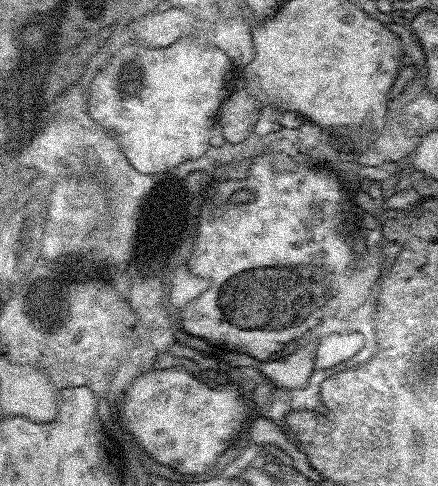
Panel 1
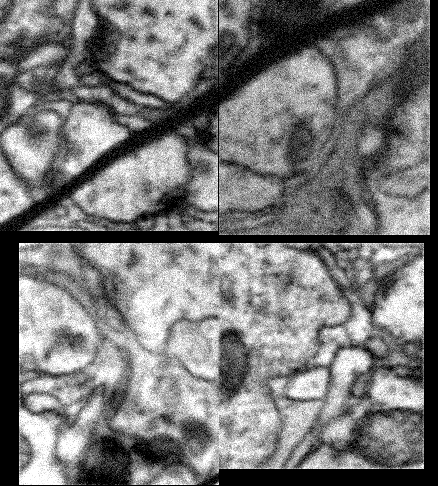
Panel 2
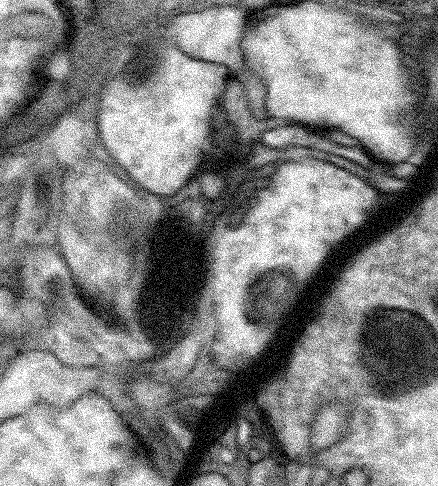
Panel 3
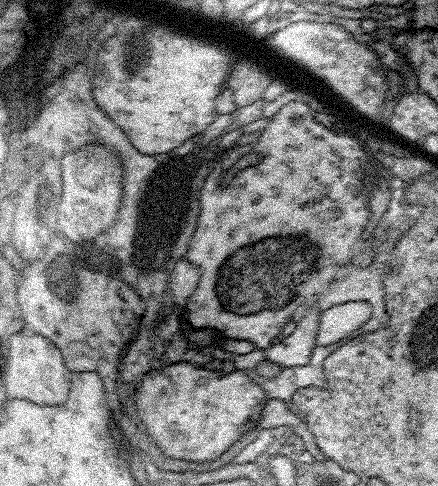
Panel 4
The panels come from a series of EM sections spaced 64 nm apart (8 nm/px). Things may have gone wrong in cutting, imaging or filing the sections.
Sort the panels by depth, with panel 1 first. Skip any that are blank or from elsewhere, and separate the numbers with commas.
1, 4, 2, 3

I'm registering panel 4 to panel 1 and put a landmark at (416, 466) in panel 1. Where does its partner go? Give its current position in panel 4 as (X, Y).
(408, 441)

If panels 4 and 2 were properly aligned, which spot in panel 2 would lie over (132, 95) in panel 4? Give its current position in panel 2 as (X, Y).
(301, 84)

